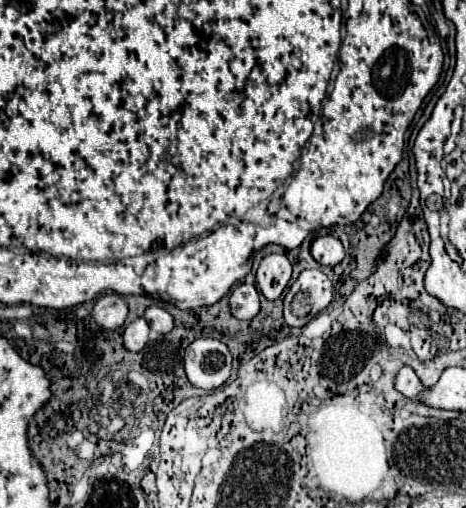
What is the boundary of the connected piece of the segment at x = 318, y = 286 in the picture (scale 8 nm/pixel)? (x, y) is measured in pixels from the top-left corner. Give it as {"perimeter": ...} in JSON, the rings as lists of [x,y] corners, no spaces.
{"perimeter":[[[319,269],[303,271],[289,287],[283,301],[283,315],[289,327],[307,325],[333,299],[333,283]]]}

